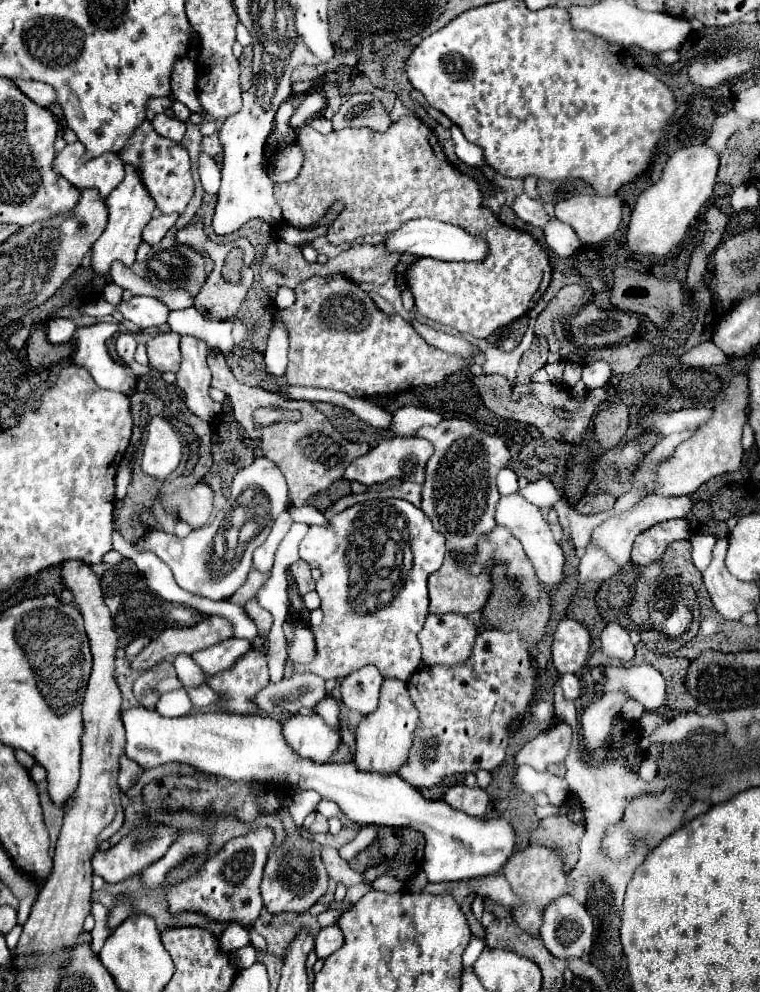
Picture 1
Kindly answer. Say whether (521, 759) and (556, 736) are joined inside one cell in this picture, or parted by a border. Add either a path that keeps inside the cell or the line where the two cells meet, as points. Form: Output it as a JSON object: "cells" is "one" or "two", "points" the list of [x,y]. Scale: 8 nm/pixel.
{"cells":"one","points":[[536,749]]}

